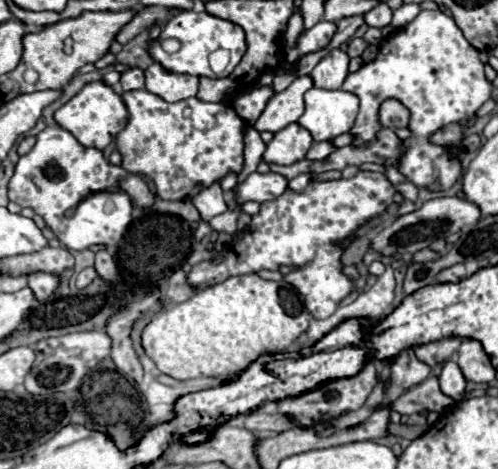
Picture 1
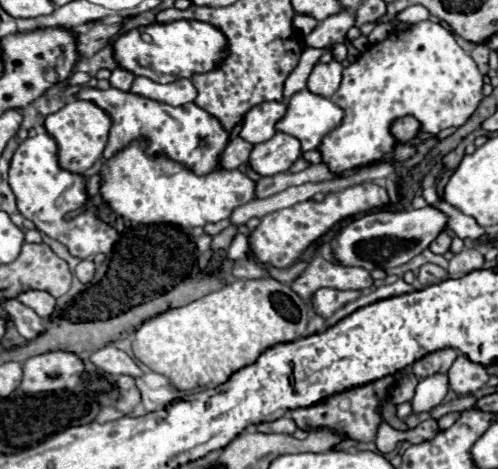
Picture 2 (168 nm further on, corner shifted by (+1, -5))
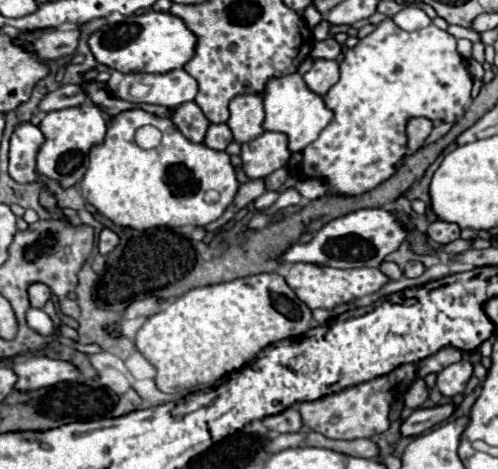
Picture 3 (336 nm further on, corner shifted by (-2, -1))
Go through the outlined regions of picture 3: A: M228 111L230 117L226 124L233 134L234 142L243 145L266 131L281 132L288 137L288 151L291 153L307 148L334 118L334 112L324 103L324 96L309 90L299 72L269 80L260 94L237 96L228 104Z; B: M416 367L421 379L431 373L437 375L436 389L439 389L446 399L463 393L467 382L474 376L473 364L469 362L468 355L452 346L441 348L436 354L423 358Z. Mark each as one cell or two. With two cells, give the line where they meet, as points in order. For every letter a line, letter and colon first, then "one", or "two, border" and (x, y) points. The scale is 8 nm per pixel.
A: two, border (260, 94), (263, 106), (262, 127), (265, 131)
B: two, border (463, 354), (460, 359), (447, 365), (435, 374)

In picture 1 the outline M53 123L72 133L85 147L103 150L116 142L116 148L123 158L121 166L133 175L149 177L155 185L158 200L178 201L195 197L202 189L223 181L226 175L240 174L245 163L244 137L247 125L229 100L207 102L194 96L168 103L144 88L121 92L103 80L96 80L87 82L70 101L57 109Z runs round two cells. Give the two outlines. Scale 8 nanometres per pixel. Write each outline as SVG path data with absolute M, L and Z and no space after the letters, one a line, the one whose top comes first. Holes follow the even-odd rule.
M96 80L87 82L70 101L57 109L53 123L72 133L81 145L103 150L110 143L116 142L117 134L127 126L128 116L128 109L121 97L121 91L103 80Z
M144 88L121 92L121 97L129 116L127 126L116 137L116 148L123 158L120 164L133 175L149 177L155 185L158 200L178 201L195 197L202 189L223 181L226 175L240 174L242 171L245 163L244 137L247 125L245 120L237 115L231 101L207 102L194 96L168 103Z

